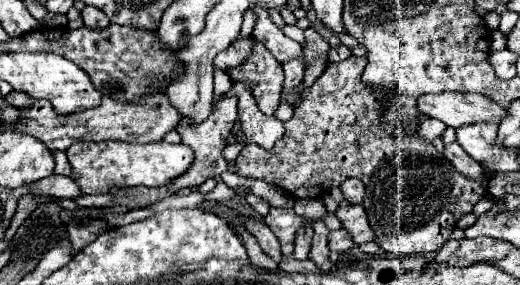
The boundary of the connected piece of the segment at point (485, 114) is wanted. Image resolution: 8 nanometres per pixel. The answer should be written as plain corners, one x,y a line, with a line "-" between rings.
442,92
420,96
416,104
428,118
442,120
446,126
458,128
476,122
500,122
504,108
492,98
482,94
462,94
462,92

